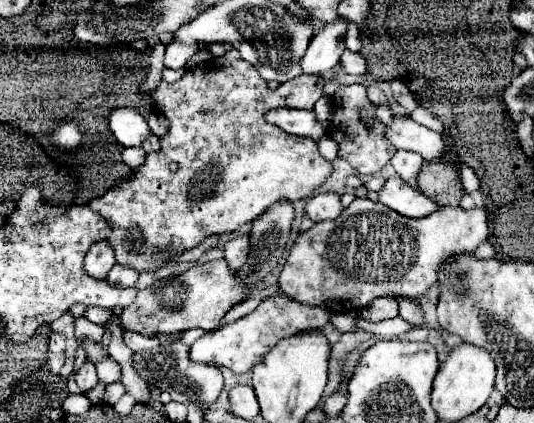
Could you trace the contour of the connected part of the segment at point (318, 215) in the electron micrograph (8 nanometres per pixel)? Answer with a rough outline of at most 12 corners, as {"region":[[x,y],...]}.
{"region":[[320,193],[308,199],[312,221],[334,219],[342,213],[340,195]]}

